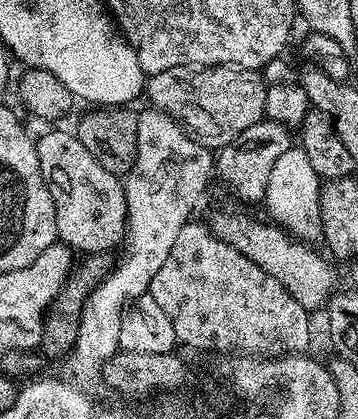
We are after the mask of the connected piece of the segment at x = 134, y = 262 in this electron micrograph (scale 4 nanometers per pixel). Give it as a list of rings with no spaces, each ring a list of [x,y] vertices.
[[[156,108],[139,110],[137,114],[137,152],[131,171],[125,175],[123,191],[127,201],[127,232],[122,247],[123,259],[100,281],[88,296],[87,303],[80,312],[80,332],[76,344],[69,354],[71,366],[79,378],[98,379],[100,371],[116,357],[121,336],[121,320],[132,302],[151,289],[153,276],[157,276],[161,264],[165,264],[177,232],[187,222],[192,221],[195,205],[207,190],[207,181],[213,178],[213,154],[210,149],[196,141],[190,133],[171,114]]]

